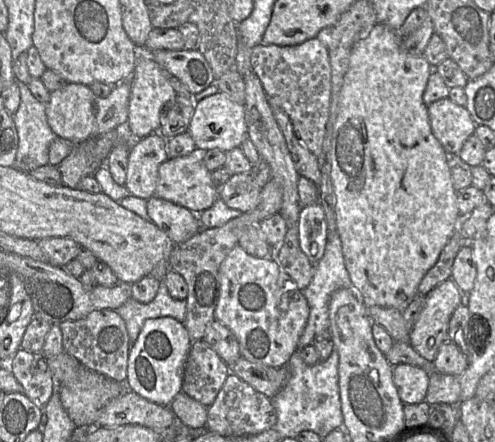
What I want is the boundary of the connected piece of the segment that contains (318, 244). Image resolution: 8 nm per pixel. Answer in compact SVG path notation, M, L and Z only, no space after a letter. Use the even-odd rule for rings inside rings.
M321 204L302 206L298 219L299 245L312 264L323 256L327 242L328 227Z

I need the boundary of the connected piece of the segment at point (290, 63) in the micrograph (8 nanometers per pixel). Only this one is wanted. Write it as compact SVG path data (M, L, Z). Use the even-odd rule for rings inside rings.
M317 37L292 46L260 43L251 49L251 65L270 106L278 106L288 114L297 137L318 157L330 113L331 66L327 47Z

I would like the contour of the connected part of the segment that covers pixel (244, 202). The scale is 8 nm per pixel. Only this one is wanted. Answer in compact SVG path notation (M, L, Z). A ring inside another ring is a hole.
M251 173L232 175L221 187L219 198L232 209L242 213L254 209L260 199L260 188L251 176Z

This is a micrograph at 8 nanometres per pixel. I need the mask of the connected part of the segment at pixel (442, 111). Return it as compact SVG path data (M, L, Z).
M448 97L431 103L428 115L432 133L447 154L458 154L479 126L466 107L457 105Z

